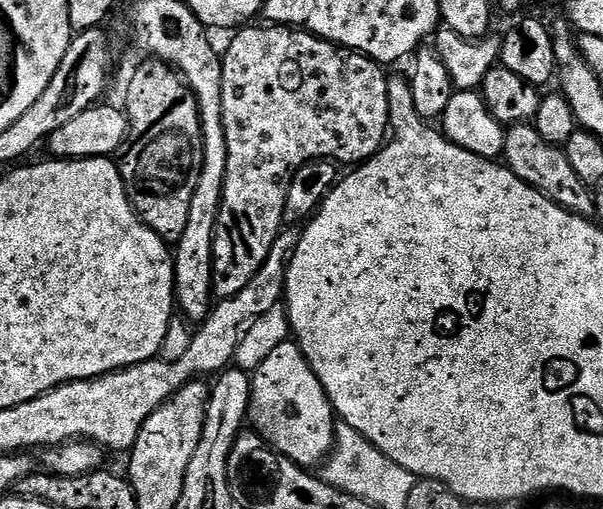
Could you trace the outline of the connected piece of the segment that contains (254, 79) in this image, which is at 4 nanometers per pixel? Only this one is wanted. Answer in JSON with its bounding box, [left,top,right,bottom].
[211,24,391,298]

